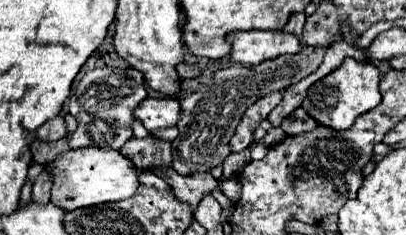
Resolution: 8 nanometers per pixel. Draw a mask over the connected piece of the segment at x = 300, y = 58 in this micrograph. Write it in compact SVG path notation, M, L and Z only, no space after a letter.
M331 43L319 45L319 49L305 47L301 53L275 57L255 67L231 65L227 69L215 71L209 79L201 77L195 91L187 93L181 99L181 117L177 121L179 137L171 141L171 149L173 149L171 167L179 175L191 175L197 171L211 171L213 167L221 165L225 157L231 153L229 141L247 107L251 107L259 97L265 97L267 93L273 91L283 91L289 85L299 83L301 79L311 75L323 59L323 49L327 49L329 45Z

